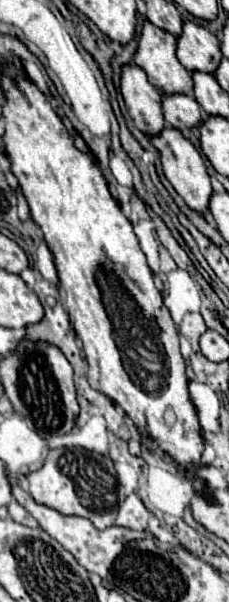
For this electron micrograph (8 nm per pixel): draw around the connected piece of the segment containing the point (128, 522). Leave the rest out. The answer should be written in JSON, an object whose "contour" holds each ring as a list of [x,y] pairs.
{"contour":[[[130,494],[124,500],[124,504],[120,506],[116,526],[124,526],[124,528],[132,528],[132,530],[146,530],[150,518],[152,518],[152,512],[144,506],[140,496]]]}

